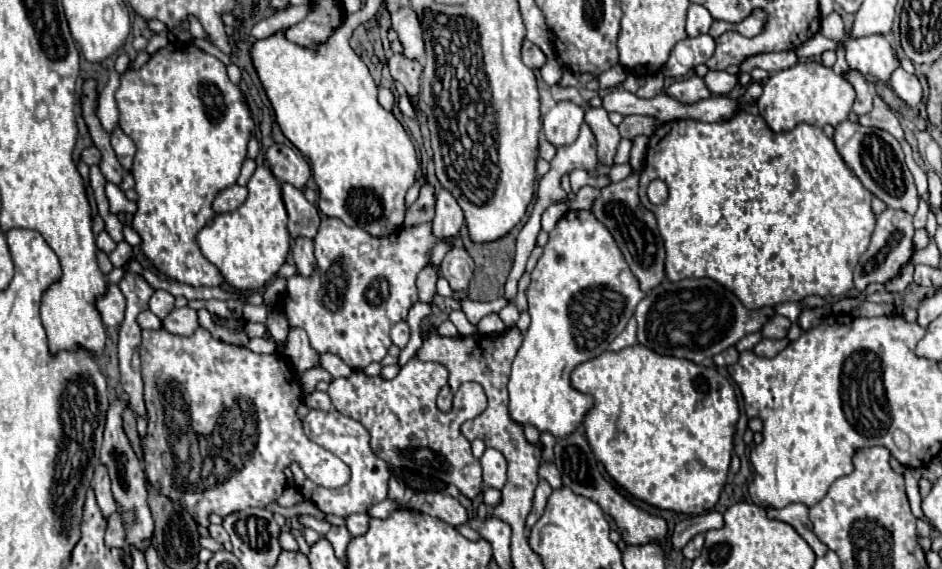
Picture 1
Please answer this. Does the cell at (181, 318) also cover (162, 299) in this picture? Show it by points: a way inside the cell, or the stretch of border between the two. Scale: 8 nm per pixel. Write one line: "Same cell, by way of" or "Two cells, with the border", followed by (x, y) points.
Two cells, with the border (161, 320), (164, 317), (166, 317), (166, 315), (168, 315), (168, 313), (170, 313), (172, 309), (175, 308)

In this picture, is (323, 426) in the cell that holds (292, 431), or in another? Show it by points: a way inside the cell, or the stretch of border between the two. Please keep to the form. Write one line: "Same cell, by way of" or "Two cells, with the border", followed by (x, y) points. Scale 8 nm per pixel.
Two cells, with the border (351, 474), (350, 467), (342, 461), (342, 458), (336, 457), (334, 453), (324, 449), (324, 447), (320, 447), (320, 445), (306, 437), (301, 420)

